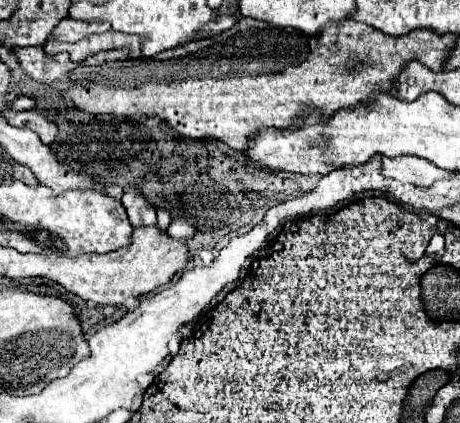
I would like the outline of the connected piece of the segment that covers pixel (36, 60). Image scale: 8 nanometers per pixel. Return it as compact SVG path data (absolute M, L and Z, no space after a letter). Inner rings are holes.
M24 47L24 49L16 49L16 57L22 65L22 69L40 83L46 85L56 85L58 89L66 89L70 79L68 73L74 69L74 63L70 61L70 57L66 57L66 53L58 53L54 57L44 55L42 47Z

